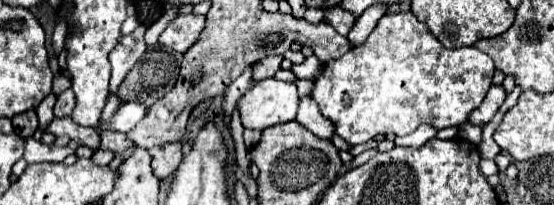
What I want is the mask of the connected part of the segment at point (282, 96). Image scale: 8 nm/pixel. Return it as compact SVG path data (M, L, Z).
M262 79L238 99L240 121L244 129L266 129L278 123L294 121L298 111L298 91L294 83Z

